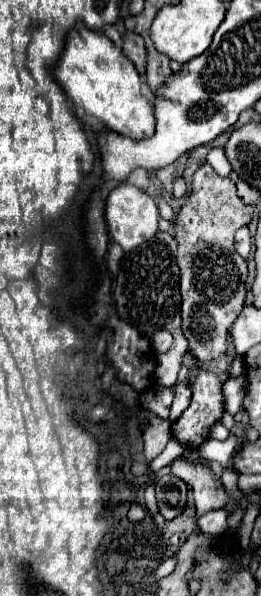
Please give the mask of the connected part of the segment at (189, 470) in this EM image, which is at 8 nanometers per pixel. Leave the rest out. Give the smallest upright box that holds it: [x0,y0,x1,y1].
[169,457,229,517]

